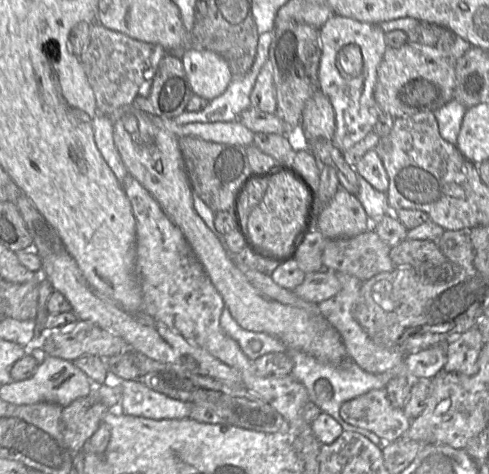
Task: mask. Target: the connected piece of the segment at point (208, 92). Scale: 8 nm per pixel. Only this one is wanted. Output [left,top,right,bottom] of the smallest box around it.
[180,47,233,101]

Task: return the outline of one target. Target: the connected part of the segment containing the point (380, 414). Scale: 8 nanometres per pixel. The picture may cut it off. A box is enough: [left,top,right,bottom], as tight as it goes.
[340,388,411,443]

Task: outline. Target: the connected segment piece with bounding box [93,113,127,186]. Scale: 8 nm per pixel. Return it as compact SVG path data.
M98 113L95 118L93 130L96 146L122 186L127 170L114 143L113 123L107 114Z

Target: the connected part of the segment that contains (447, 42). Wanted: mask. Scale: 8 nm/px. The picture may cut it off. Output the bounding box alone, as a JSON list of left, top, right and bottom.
[404,22,472,59]

